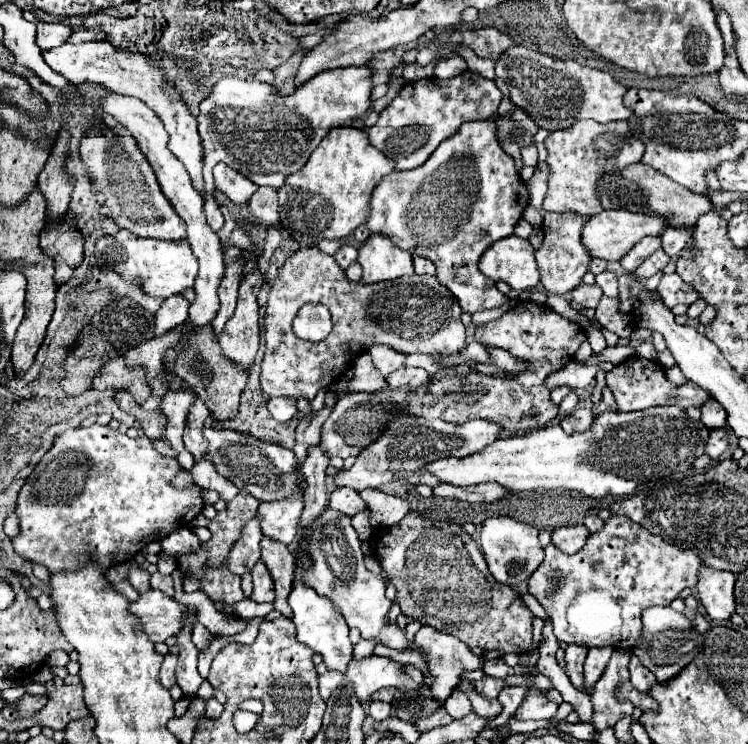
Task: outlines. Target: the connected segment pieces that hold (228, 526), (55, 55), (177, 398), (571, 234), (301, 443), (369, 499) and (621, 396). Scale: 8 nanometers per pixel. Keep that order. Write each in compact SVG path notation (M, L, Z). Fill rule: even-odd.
M239 492L233 500L227 502L227 508L223 512L217 512L213 520L209 520L207 528L211 530L211 540L201 544L201 552L193 552L193 556L177 556L177 566L183 576L197 576L201 580L201 592L205 592L213 602L223 604L223 614L225 616L235 616L233 606L243 600L243 590L241 590L241 576L229 572L225 568L225 560L229 560L229 548L239 540L241 530L249 518L255 516L259 502L253 496L247 496L245 492Z
M87 42L87 44L63 44L59 48L43 50L41 52L45 62L55 70L61 72L71 84L83 84L83 82L95 82L105 88L109 88L115 94L121 96L135 96L143 100L157 118L165 124L165 130L169 132L169 144L167 148L183 162L187 168L193 186L201 196L205 196L203 190L203 148L201 138L197 132L197 120L189 112L189 108L179 98L179 92L175 88L175 82L165 74L161 66L157 66L149 56L141 52L129 52L129 50L117 50L109 42Z
M173 378L167 382L167 392L161 398L159 410L161 414L167 418L167 428L165 428L165 440L177 450L177 462L189 472L195 464L193 456L185 450L183 446L183 428L185 428L185 420L189 414L189 406L193 402L197 402L199 398L195 396L193 388L189 388L185 384L185 380Z
M545 212L543 214L543 244L535 252L539 282L545 292L551 294L567 294L581 284L581 276L587 272L587 264L591 260L589 252L581 244L581 228L589 218L573 214L573 212Z
M321 408L317 412L313 412L311 418L301 418L297 424L297 442L295 442L295 456L299 460L299 464L303 464L305 456L307 456L307 448L319 444L319 432L323 422L329 418L331 408Z
M366 488L359 492L370 510L373 528L388 528L401 521L409 511L407 501L377 489Z
M631 356L629 360L617 364L613 370L607 372L607 386L611 388L615 402L617 402L617 410L621 412L633 412L633 410L645 410L651 406L677 406L681 410L687 410L691 406L701 408L701 404L705 404L711 396L709 392L705 392L699 386L675 386L665 378L663 366L653 362L653 360L643 360L639 356Z

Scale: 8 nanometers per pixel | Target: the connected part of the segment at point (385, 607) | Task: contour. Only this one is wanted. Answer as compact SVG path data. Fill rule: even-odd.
M329 510L329 518L319 518L313 526L313 538L309 540L313 568L305 572L305 582L321 596L329 598L347 626L361 632L361 638L375 640L395 650L407 650L409 640L405 638L405 630L401 630L395 622L389 622L387 618L391 602L385 596L383 576L365 568L361 542L351 526L351 518Z

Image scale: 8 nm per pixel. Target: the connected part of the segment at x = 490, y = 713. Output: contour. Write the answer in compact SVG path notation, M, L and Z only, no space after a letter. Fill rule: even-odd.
M461 682L461 690L469 696L469 700L471 700L471 704L473 704L473 712L477 712L479 716L483 716L483 718L495 718L495 716L499 716L501 714L501 704L499 704L499 700L485 700L485 698L481 698L475 690L473 690L473 686L471 686L471 682Z

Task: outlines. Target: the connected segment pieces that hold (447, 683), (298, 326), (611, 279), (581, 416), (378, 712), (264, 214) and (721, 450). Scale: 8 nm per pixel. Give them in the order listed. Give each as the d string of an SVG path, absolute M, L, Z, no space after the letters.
M421 626L415 634L415 646L423 650L429 672L435 678L431 686L437 700L449 698L461 680L461 672L481 668L481 658L475 656L459 638L439 632L431 626Z
M303 304L293 320L293 332L301 340L325 340L325 336L331 332L329 310L321 304Z
M601 272L595 276L597 278L597 284L603 288L603 294L607 296L619 296L619 290L617 290L617 274L615 272Z
M575 408L571 414L567 414L563 420L561 420L561 428L569 434L573 432L585 432L589 430L589 426L593 424L595 420L595 414L587 408Z
M371 702L369 716L373 716L373 720L377 720L377 722L387 720L391 716L391 706L387 702Z
M259 186L257 192L249 200L249 212L253 216L253 222L263 226L273 226L279 220L277 210L277 192L269 186Z
M717 428L717 430L711 430L711 436L707 440L707 448L705 448L705 454L711 456L713 460L719 460L729 448L729 438L727 438L727 430L725 428Z

